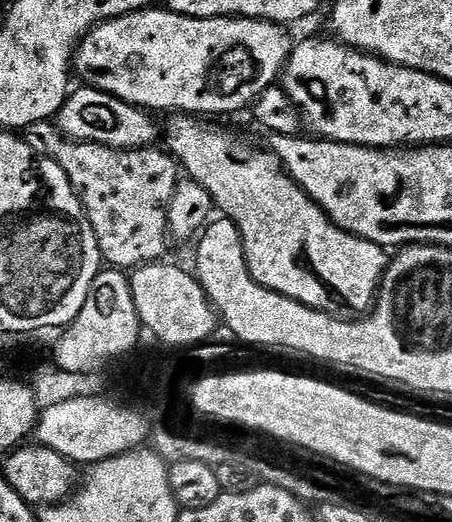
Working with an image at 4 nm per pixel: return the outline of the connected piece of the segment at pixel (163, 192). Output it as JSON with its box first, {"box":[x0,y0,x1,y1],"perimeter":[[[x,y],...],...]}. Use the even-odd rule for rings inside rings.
{"box":[28,121,180,269],"perimeter":[[[50,121],[34,123],[28,128],[28,135],[31,140],[42,139],[46,150],[43,152],[55,159],[70,178],[96,233],[103,260],[111,268],[137,269],[165,256],[162,254],[168,240],[166,210],[180,178],[180,167],[173,155],[158,151],[157,146],[121,151],[99,143],[79,143],[66,138]]]}

